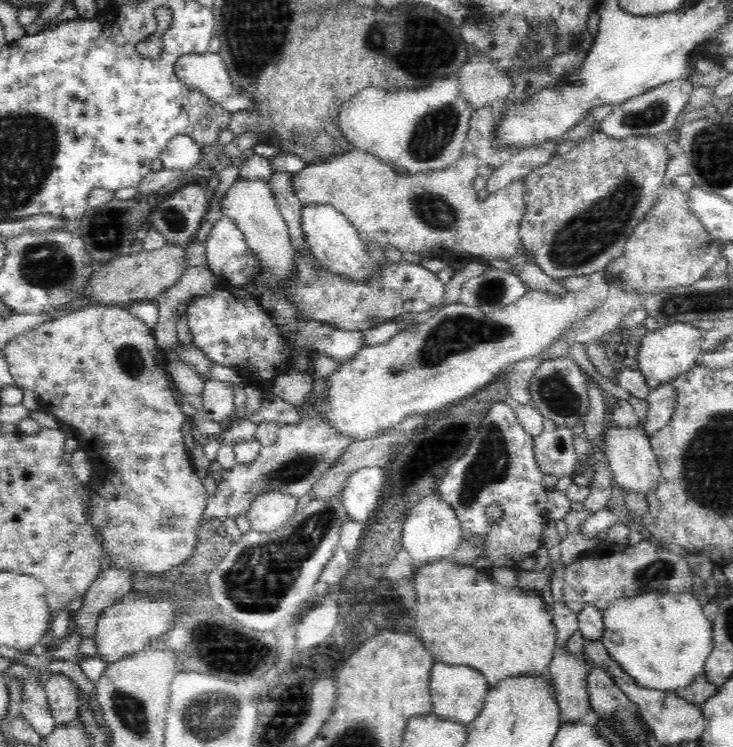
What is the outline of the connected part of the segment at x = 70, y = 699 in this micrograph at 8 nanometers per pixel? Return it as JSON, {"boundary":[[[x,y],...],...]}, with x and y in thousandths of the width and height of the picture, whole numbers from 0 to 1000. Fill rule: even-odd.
{"boundary":[[[70,901],[60,914],[60,925],[78,969],[86,971],[106,961],[106,920],[101,920],[94,906],[86,901]]]}

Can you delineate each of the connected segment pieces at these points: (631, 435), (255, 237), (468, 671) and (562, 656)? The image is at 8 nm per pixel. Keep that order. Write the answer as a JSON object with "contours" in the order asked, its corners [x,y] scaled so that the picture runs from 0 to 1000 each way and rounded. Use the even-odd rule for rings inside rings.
{"contours":[[[[876,566],[868,573],[835,570],[834,574],[825,574],[824,593],[829,624],[843,651],[850,656],[866,656],[879,664],[884,664],[889,656],[895,656],[895,648],[900,645],[902,629],[889,601],[888,588],[884,586]]],[[[323,238],[302,268],[300,281],[304,288],[317,292],[330,309],[336,327],[362,353],[378,378],[387,378],[401,369],[401,332],[397,329],[393,301],[385,289],[371,253],[359,241],[334,241]]],[[[595,888],[585,913],[591,954],[598,961],[615,963],[617,967],[638,972],[660,948],[660,934],[666,921],[663,906],[653,897],[633,890]]],[[[760,871],[748,894],[752,920],[765,956],[765,969],[791,967],[805,946],[801,902],[806,889],[774,871]]]]}

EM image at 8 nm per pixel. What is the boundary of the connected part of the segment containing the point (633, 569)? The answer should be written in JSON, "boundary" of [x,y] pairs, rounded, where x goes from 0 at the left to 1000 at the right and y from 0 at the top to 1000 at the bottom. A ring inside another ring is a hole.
{"boundary":[[[873,724],[865,730],[821,726],[810,730],[809,736],[798,738],[786,752],[771,760],[768,802],[780,819],[789,823],[799,806],[809,809],[819,819],[824,819],[824,817],[829,817],[829,811],[835,811],[835,806],[849,801],[864,801],[885,794],[936,794],[948,788],[947,770],[933,746],[918,740],[898,724]]]}

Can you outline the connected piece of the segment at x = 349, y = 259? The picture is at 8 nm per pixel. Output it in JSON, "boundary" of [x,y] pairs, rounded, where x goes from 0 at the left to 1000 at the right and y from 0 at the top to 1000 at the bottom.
{"boundary":[[[412,273],[409,305],[415,307],[415,317],[424,332],[423,336],[438,356],[461,369],[487,375],[491,380],[502,375],[510,361],[510,349],[505,347],[498,324],[472,288],[449,273]]]}

